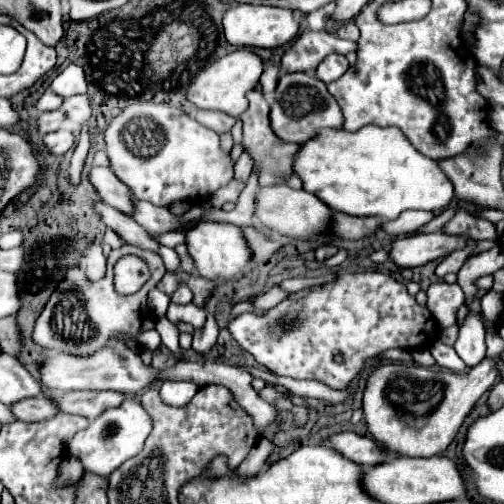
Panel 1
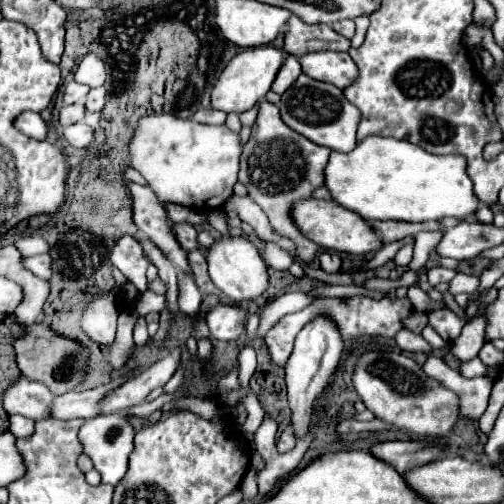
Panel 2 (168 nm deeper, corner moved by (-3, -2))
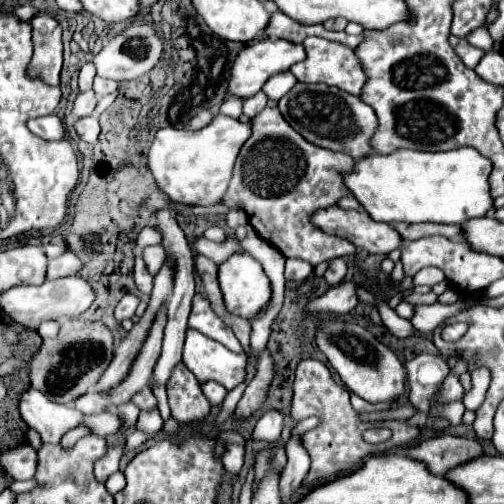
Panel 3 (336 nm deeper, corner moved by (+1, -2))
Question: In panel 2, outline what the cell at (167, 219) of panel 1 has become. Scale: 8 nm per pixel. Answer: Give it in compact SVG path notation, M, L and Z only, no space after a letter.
M179 223L179 225L173 225L175 229L175 235L177 235L177 241L181 243L183 249L187 251L195 251L199 249L199 243L197 243L197 229L189 223Z

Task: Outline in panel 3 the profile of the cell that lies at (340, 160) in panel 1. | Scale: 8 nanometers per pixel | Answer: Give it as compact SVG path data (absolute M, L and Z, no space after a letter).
M459 147L445 153L425 153L397 149L389 155L367 155L357 159L351 173L343 175L345 187L361 207L377 221L395 223L455 223L461 225L475 217L485 217L493 199L487 177L491 163L473 147Z

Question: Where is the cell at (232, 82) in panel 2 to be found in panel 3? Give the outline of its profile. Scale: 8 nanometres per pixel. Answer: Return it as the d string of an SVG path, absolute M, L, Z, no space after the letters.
M263 39L263 41L257 41L249 47L245 47L235 63L233 63L233 69L231 69L231 77L229 77L229 85L227 85L227 93L233 95L233 97L239 97L239 99L247 99L251 95L255 95L257 91L261 91L261 87L265 85L265 81L285 69L289 69L291 65L299 63L305 59L305 49L303 45L293 45L289 41L283 41L283 39Z

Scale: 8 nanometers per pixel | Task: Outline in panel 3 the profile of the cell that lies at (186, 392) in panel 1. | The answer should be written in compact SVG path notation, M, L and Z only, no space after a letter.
M135 430L134 434L129 436L126 440L125 451L138 450L146 441L146 434L142 431Z

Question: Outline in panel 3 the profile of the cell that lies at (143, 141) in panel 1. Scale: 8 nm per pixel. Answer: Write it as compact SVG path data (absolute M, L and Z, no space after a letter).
M217 115L211 125L197 131L163 127L157 131L149 149L147 169L151 171L157 187L169 199L185 205L217 205L227 191L237 153L249 135L251 123L241 123L223 115Z

